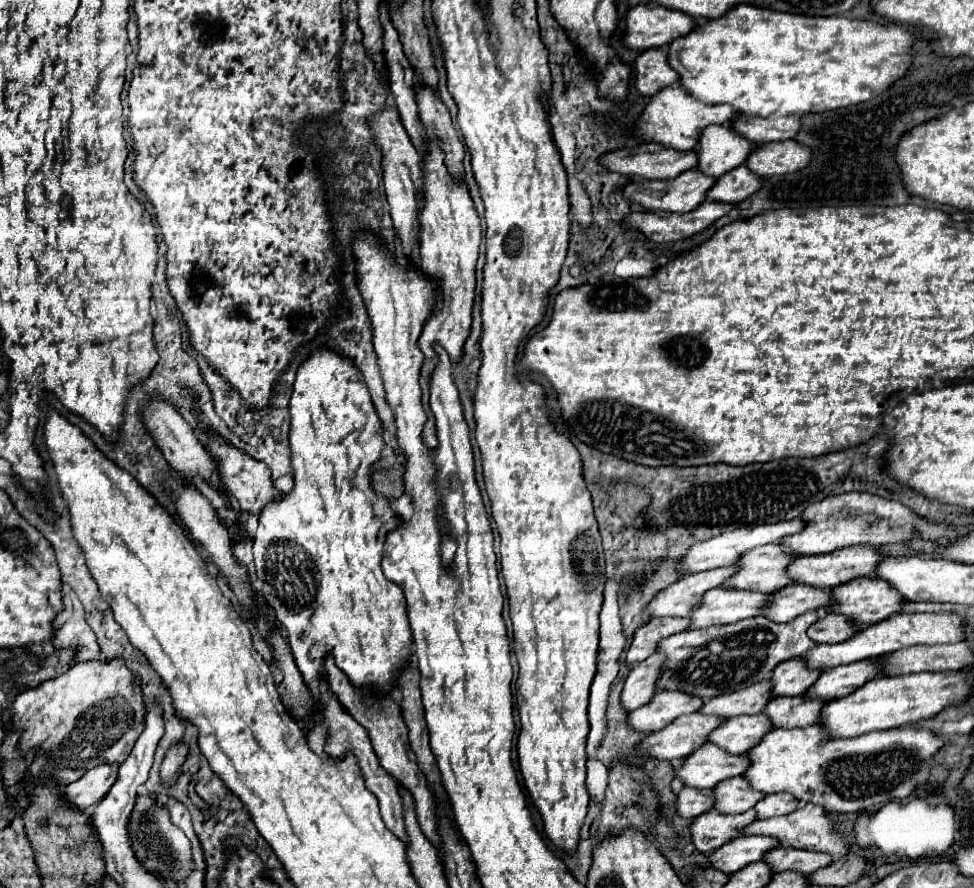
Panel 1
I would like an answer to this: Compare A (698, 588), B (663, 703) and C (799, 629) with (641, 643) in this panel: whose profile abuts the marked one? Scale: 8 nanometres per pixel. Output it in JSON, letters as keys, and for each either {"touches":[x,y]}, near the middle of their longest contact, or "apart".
{"A":{"touches":[668,616]},"B":"apart","C":{"touches":[668,636]}}

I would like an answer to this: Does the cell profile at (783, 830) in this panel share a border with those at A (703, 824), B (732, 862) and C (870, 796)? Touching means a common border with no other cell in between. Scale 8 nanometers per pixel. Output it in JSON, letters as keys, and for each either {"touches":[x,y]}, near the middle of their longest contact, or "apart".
{"A":{"touches":[746,825]},"B":{"touches":[763,835]},"C":{"touches":[815,804]}}

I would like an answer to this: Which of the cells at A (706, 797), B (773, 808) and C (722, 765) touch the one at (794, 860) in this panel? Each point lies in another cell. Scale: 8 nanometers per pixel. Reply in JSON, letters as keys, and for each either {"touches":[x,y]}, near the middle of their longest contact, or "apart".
{"A":"apart","B":"apart","C":"apart"}

